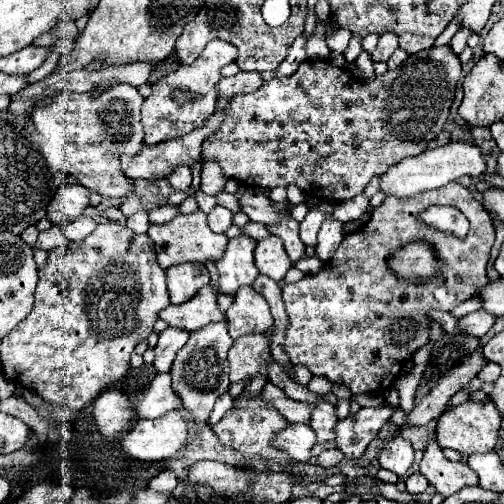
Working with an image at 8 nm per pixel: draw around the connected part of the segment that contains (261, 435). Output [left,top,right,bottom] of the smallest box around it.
[212,396,290,464]

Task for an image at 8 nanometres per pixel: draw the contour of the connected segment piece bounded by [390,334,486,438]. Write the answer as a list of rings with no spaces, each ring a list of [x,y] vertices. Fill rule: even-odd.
[[[452,334],[452,336],[444,336],[440,340],[434,342],[432,346],[432,354],[430,354],[430,362],[424,368],[424,376],[416,388],[416,396],[414,396],[414,408],[406,414],[404,424],[396,426],[396,432],[390,436],[400,436],[400,432],[406,426],[422,426],[428,424],[430,420],[436,420],[448,406],[450,398],[464,388],[478,372],[480,368],[486,366],[486,358],[482,354],[482,346],[480,346],[480,338],[470,336],[470,334]]]

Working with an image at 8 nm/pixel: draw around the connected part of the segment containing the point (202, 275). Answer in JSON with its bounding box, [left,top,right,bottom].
[166,264,210,304]

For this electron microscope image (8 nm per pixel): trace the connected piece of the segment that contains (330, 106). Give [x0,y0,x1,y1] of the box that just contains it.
[202,44,460,202]

